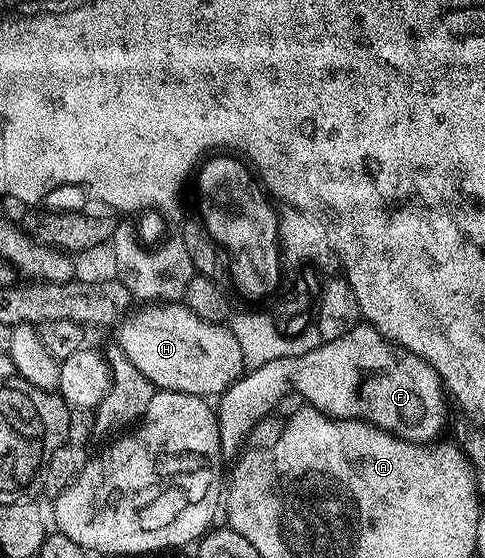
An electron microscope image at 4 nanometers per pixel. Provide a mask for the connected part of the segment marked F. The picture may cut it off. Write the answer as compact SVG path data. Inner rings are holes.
M362 322L343 338L326 340L307 354L275 358L271 362L250 367L226 392L222 392L215 404L222 461L236 461L243 451L243 442L249 439L249 431L264 416L276 413L279 401L292 392L303 394L305 403L310 408L317 408L338 420L367 420L377 428L404 440L423 442L432 439L445 424L447 393L434 368L407 349L390 344L379 334L379 330Z

